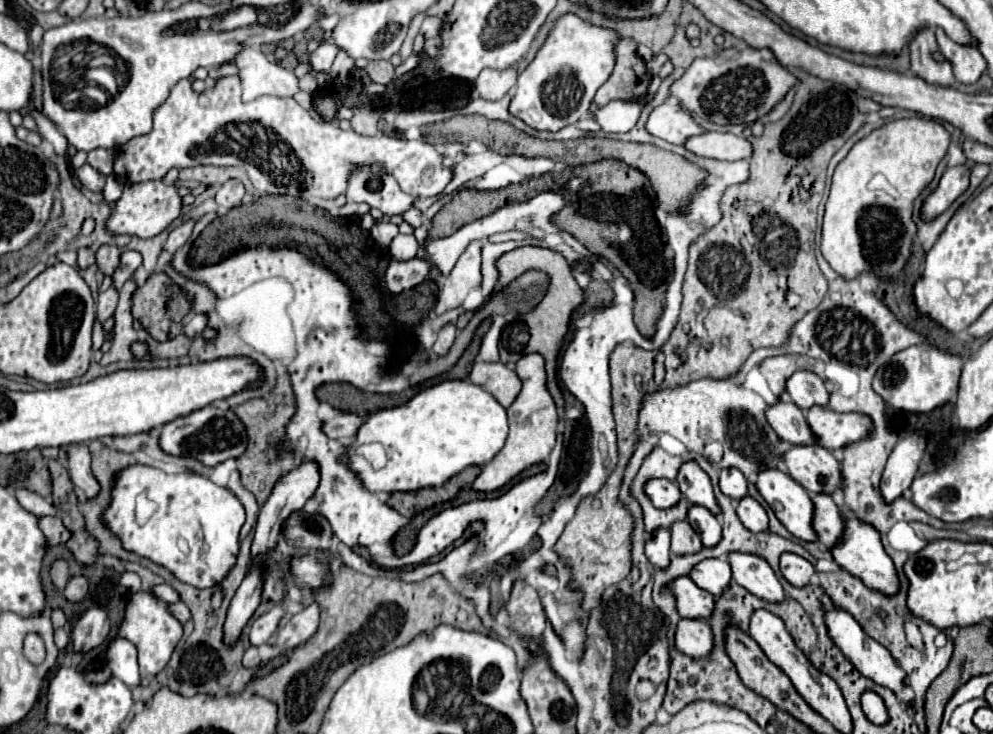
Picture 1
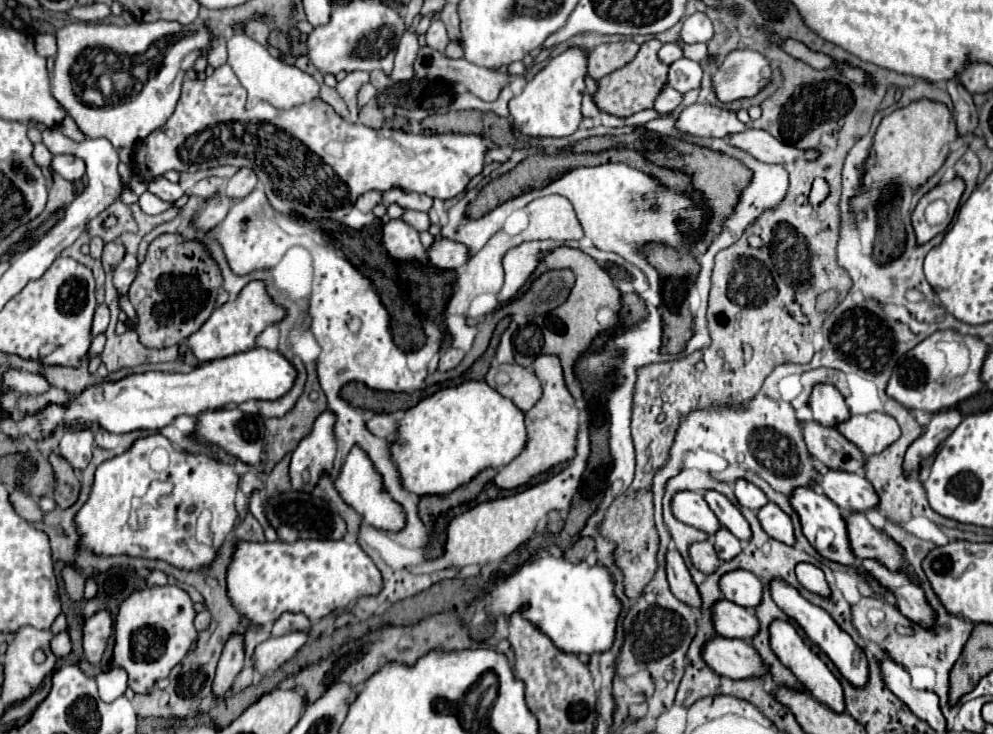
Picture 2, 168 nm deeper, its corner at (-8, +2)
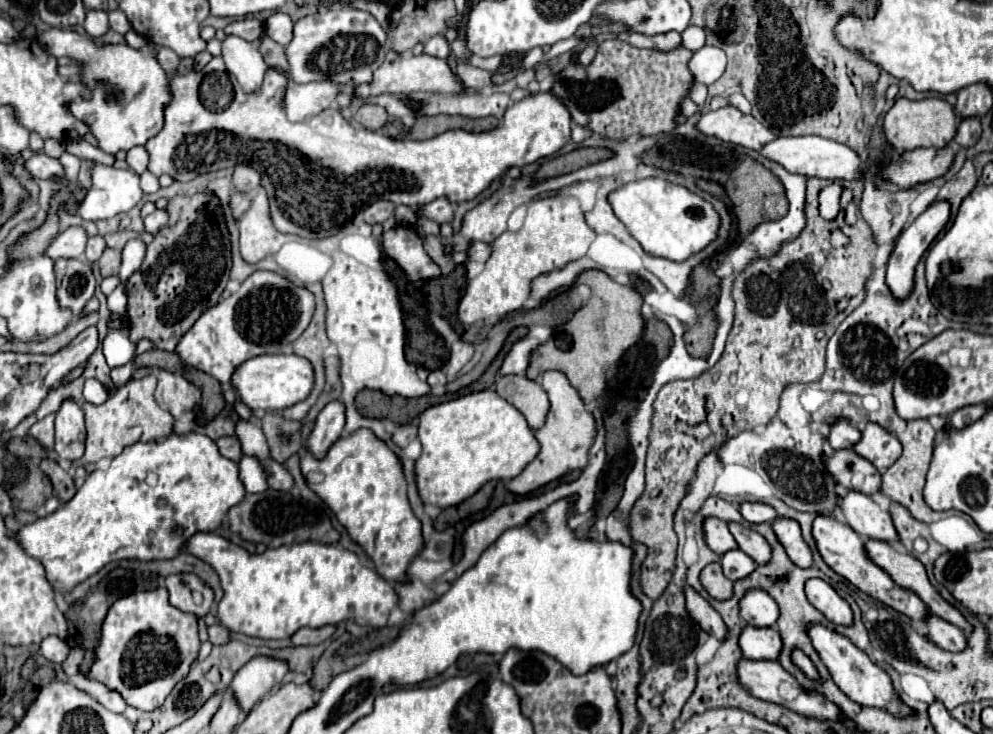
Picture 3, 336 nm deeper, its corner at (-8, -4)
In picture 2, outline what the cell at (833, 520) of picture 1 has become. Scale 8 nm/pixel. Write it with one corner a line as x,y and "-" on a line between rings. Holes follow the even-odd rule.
851,512
851,514
843,514
843,518
847,522
847,534
849,534
851,550
859,560
877,558
889,570
901,568
901,564
903,564
901,548
891,538
887,538
883,532
875,530
867,522
865,514

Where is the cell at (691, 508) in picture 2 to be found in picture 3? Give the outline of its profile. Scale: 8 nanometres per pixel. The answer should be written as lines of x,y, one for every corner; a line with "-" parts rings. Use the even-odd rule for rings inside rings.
709,518
709,522
705,522
705,540
709,548
719,556
737,548
737,542
729,532
727,522
721,522
719,518

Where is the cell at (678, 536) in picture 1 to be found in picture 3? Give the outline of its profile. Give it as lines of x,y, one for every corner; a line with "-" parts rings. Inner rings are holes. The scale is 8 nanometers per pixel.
719,562
705,566
705,570
701,572
701,584
715,600
729,600
733,596
733,582
725,578

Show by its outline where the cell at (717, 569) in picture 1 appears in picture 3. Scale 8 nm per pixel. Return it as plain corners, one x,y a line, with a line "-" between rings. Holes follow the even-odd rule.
749,590
741,600
741,618
755,628
775,626
779,618
777,602
763,590

